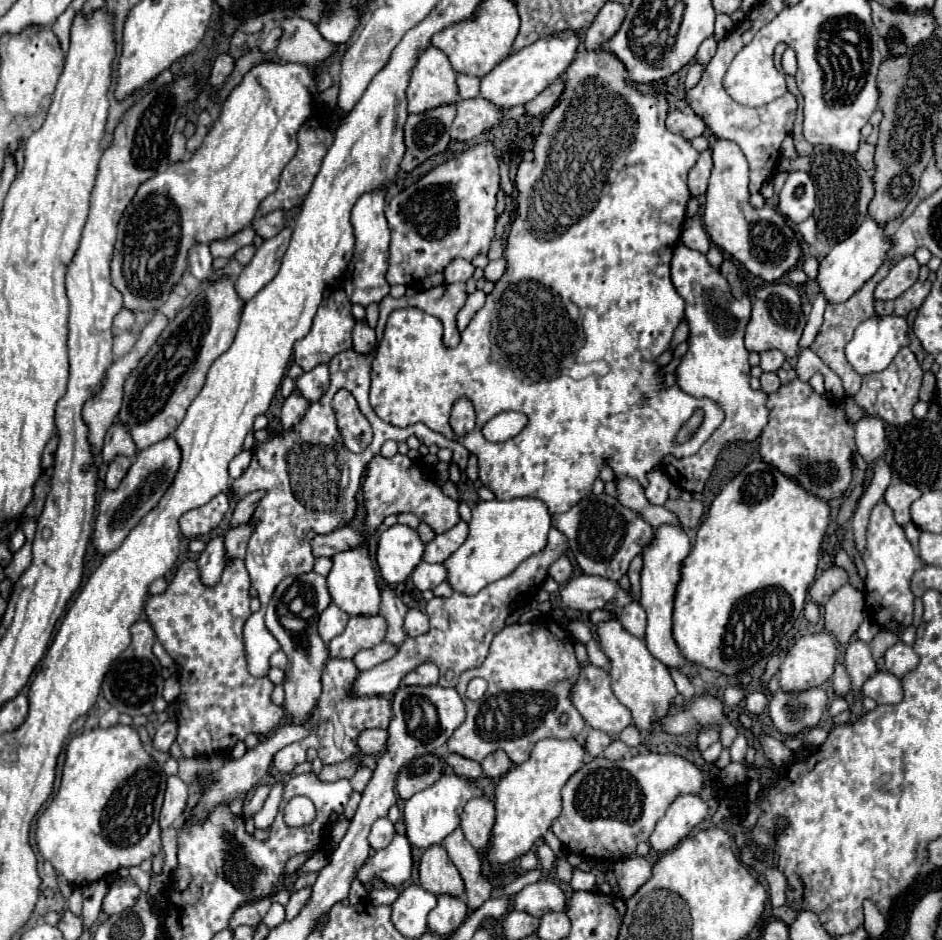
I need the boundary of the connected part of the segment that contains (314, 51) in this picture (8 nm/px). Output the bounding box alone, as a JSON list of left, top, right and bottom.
[275,17,333,65]

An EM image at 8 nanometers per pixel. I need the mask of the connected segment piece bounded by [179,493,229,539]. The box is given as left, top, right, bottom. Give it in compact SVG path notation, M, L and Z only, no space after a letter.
M219 493L203 507L193 509L181 517L181 521L179 521L181 533L189 539L207 535L209 531L213 531L221 523L227 509L229 509L229 497L225 493Z

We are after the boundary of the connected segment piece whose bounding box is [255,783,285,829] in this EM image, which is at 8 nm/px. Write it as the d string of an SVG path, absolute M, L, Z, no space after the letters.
M283 783L273 785L263 809L255 815L255 827L265 829L265 827L269 827L273 823L273 819L277 815L277 809L279 809L279 803L281 803L281 797L283 797L283 787L285 787Z

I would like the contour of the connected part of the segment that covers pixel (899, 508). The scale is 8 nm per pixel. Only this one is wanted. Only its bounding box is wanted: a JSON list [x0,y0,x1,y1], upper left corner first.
[885,483,921,525]

